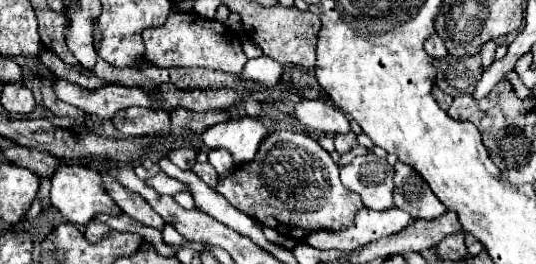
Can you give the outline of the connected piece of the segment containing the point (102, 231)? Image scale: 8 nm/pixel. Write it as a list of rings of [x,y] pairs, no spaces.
[[[93,219],[93,221],[91,221],[83,231],[85,231],[87,241],[91,241],[91,243],[97,243],[97,241],[103,239],[107,233],[111,233],[111,229],[109,229],[105,223],[97,221],[97,219]]]

